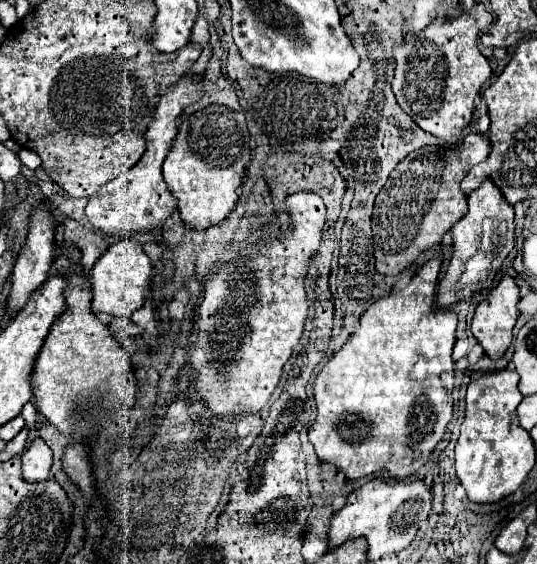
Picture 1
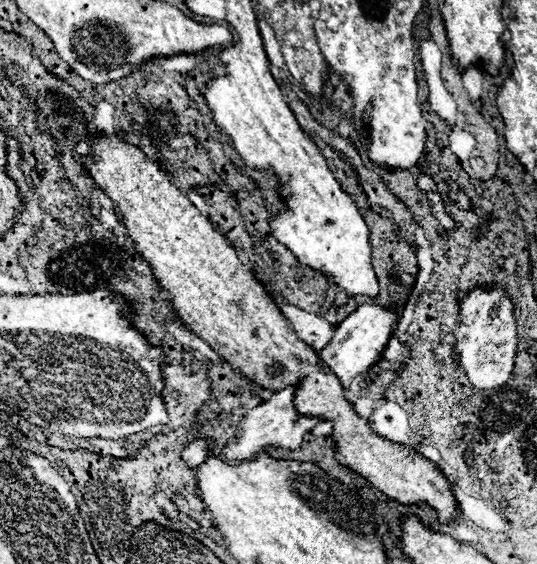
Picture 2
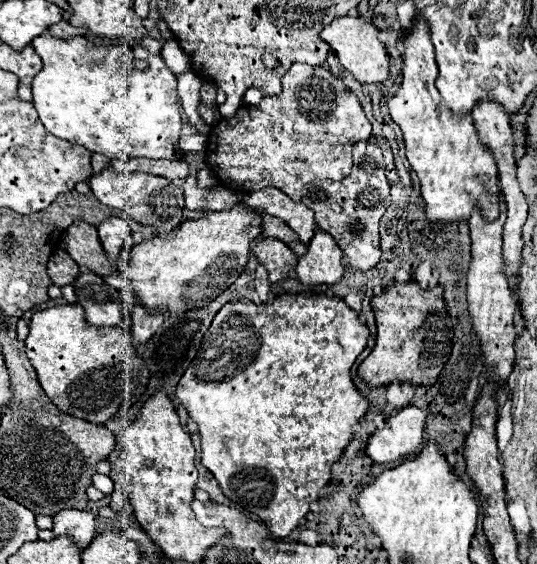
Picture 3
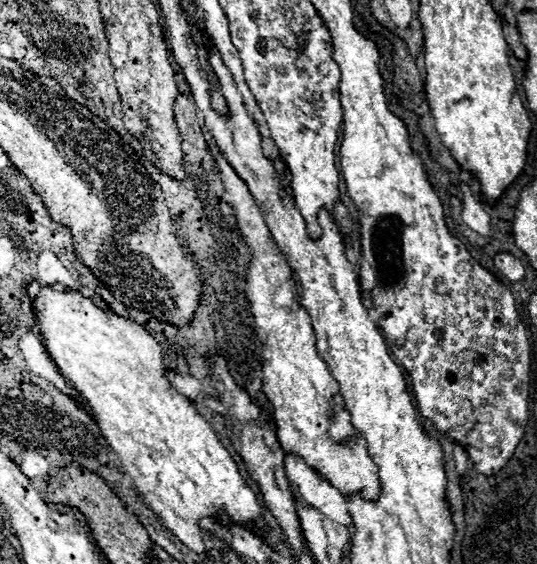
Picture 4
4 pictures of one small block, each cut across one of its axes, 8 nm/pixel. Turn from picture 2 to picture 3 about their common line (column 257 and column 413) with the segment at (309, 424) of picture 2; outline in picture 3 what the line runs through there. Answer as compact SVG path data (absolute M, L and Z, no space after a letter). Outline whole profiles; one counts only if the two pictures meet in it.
M414 406L402 408L386 420L382 430L376 430L366 446L366 454L374 464L398 462L418 450L422 444L426 412Z

